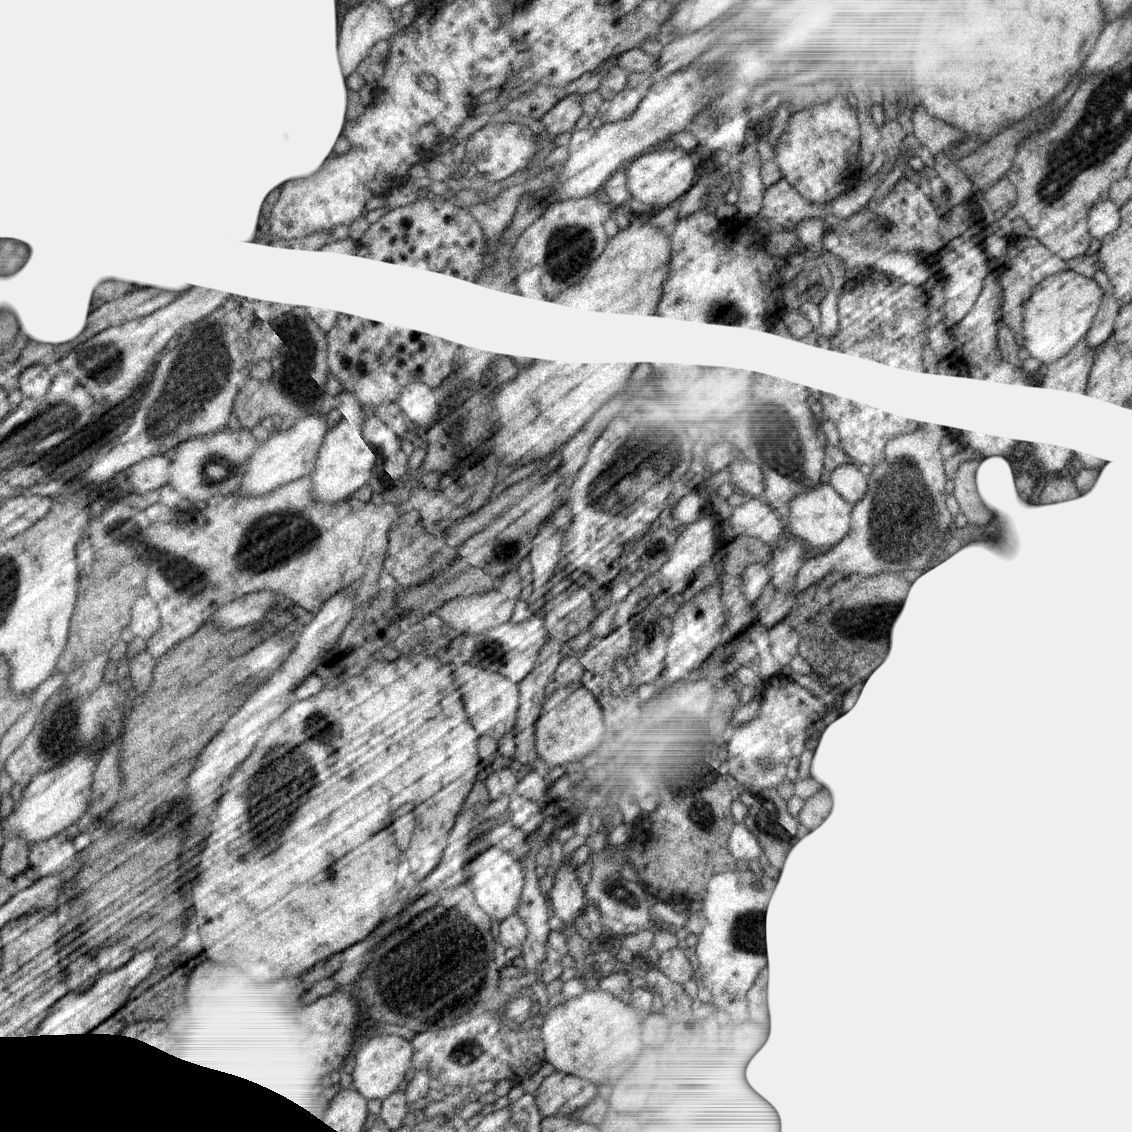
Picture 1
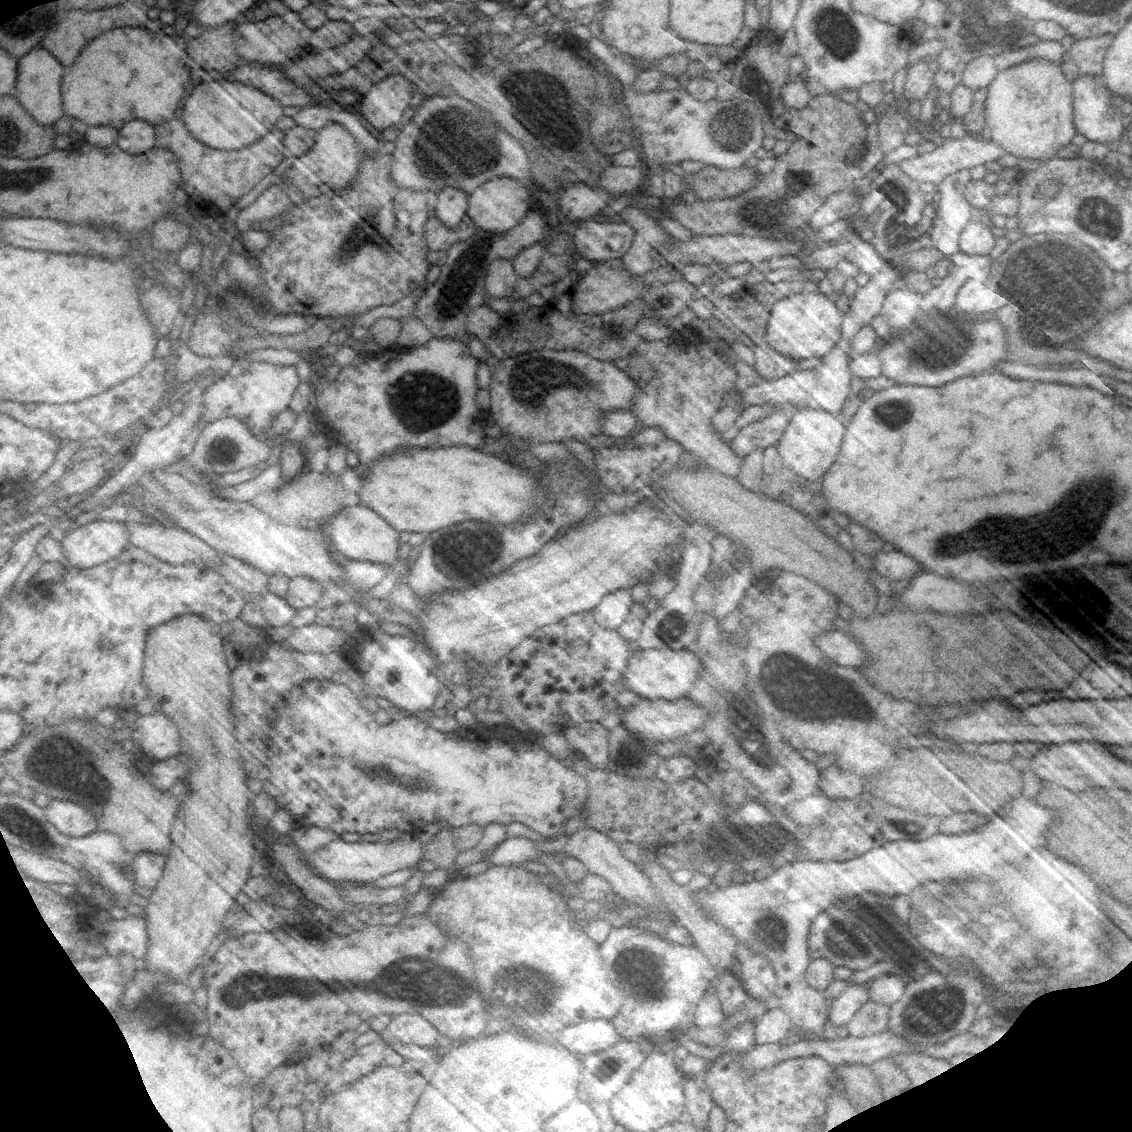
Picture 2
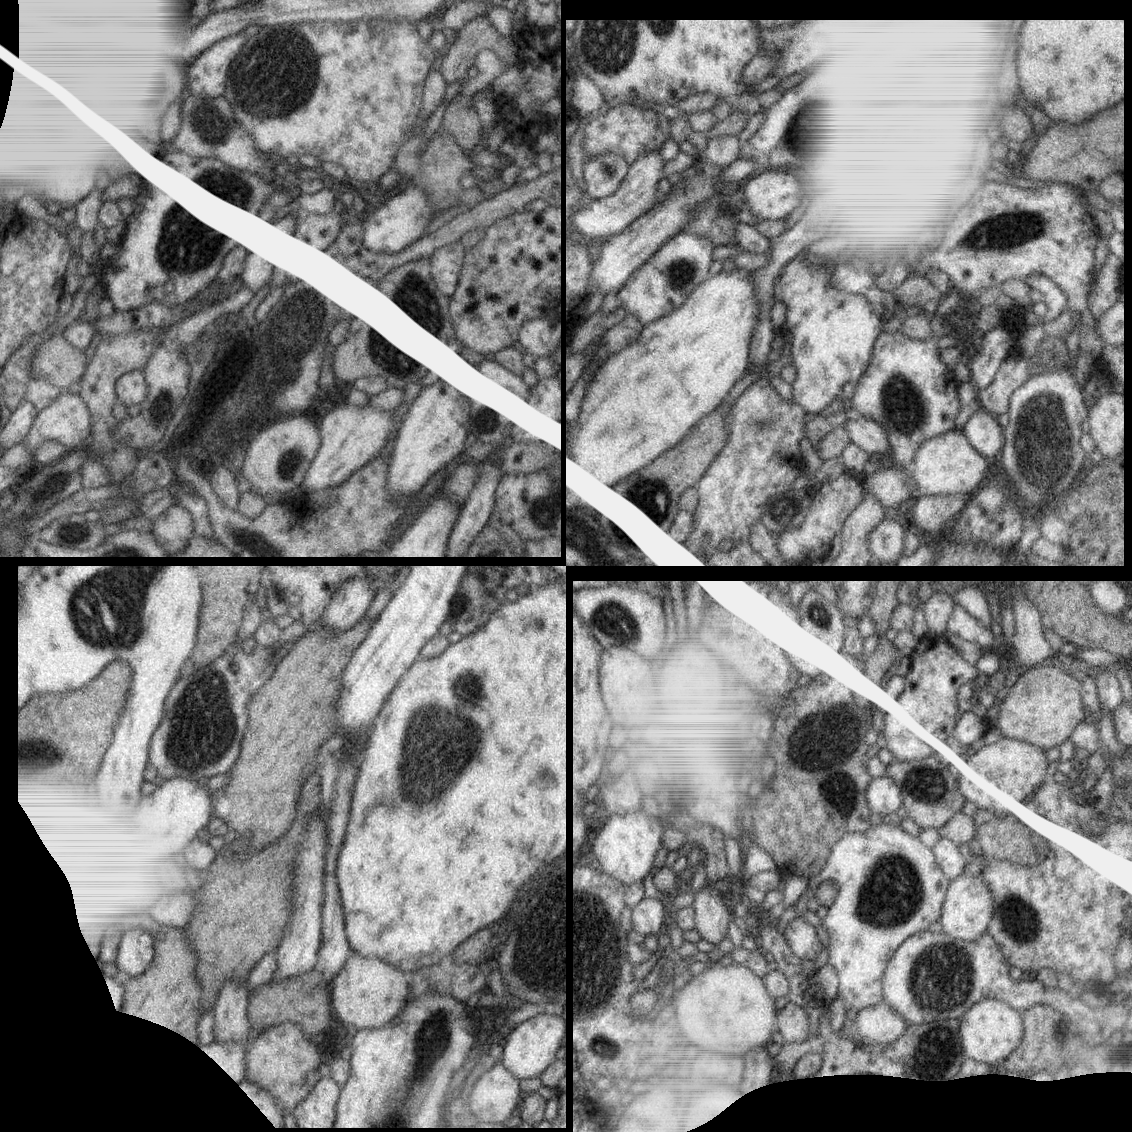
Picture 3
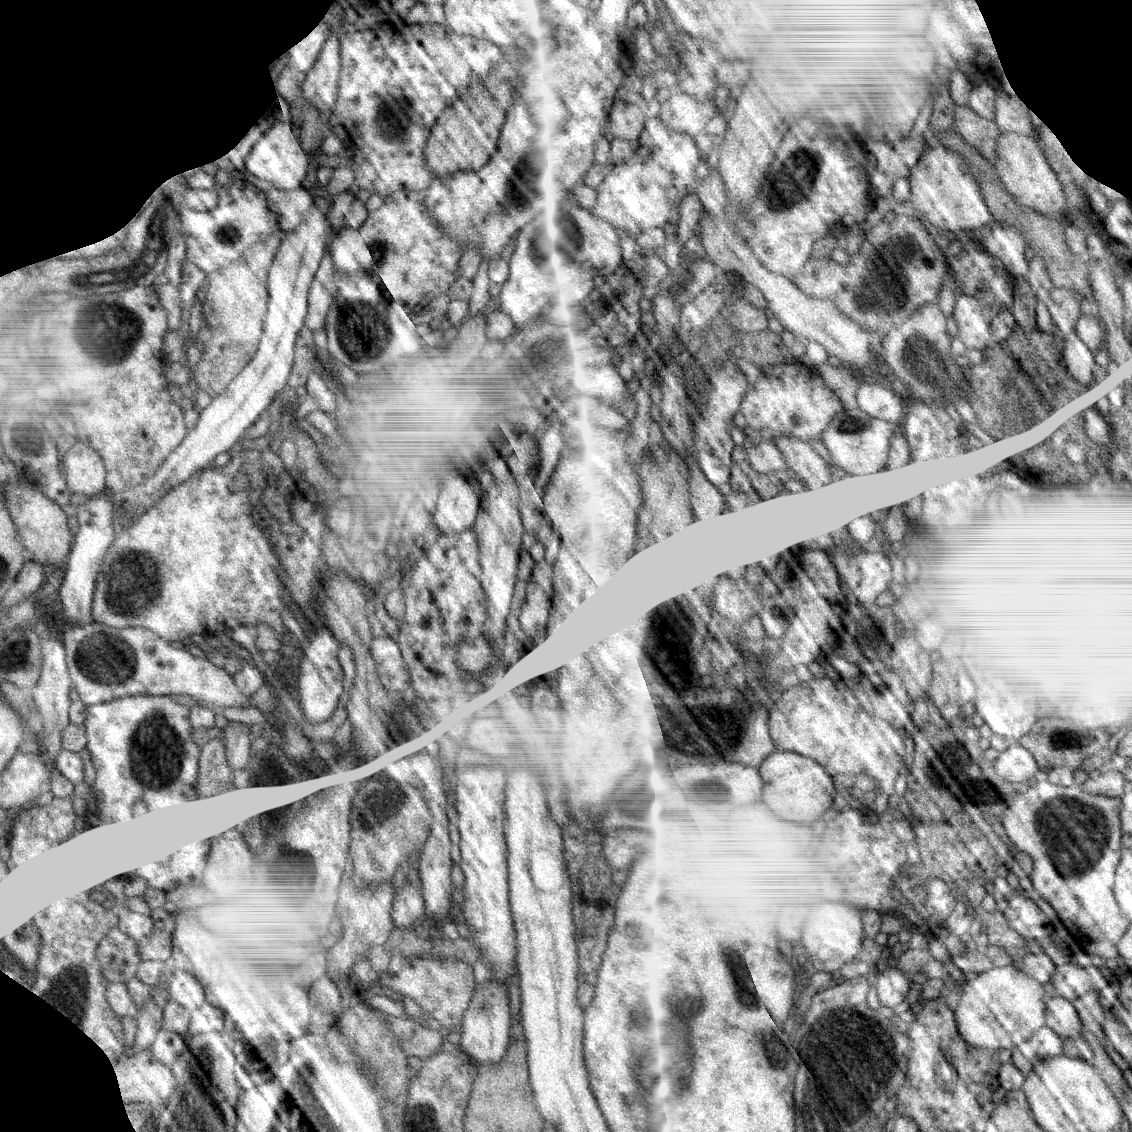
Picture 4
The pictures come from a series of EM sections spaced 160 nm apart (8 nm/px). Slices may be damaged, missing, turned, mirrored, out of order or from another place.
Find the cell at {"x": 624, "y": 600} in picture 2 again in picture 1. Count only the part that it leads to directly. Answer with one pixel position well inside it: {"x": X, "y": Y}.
{"x": 416, "y": 401}

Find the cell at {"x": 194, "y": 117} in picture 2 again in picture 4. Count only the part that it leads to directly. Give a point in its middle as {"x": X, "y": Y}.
{"x": 945, "y": 193}

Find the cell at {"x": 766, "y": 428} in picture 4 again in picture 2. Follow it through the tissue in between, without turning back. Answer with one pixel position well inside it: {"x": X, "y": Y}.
{"x": 460, "y": 290}

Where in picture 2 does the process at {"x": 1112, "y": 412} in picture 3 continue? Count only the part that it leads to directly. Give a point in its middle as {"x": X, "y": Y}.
{"x": 383, "y": 105}

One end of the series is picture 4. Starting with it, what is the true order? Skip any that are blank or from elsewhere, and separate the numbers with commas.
4, 3, 1, 2

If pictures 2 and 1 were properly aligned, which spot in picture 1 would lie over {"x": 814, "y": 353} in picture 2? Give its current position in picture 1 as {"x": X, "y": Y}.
{"x": 552, "y": 731}

